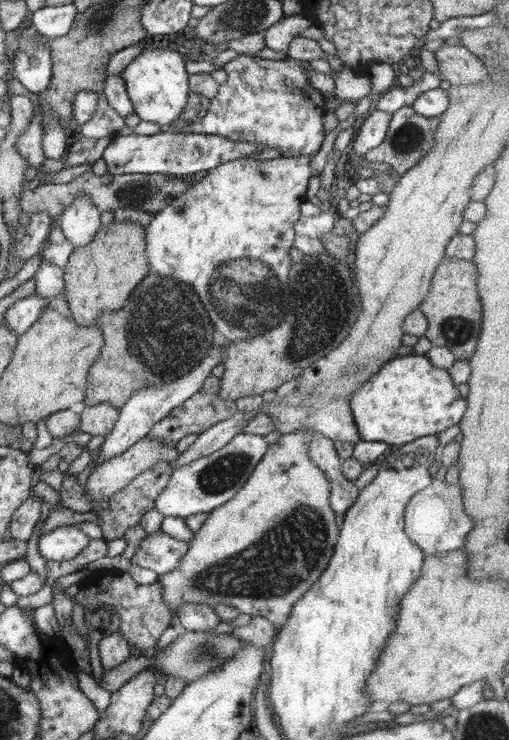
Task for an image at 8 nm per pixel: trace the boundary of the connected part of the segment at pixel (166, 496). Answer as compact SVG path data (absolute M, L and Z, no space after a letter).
M241 433L213 454L176 467L168 484L156 497L154 509L164 517L176 516L184 519L200 512L212 513L241 490L270 446L264 435Z

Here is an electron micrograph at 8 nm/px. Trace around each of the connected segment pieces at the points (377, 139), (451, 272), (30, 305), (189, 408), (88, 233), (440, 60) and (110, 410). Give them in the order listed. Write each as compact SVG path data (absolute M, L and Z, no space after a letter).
M372 109L366 115L356 138L352 141L356 158L364 156L386 138L391 118L392 114L378 109Z
M448 257L434 271L428 296L420 303L420 310L428 321L426 338L433 346L446 346L462 361L474 354L480 334L482 303L477 291L478 269L474 261Z
M34 292L30 296L13 301L4 313L3 322L10 332L16 332L18 336L24 334L42 315L42 311L48 305L48 298L42 298Z
M208 376L200 391L186 400L181 406L174 408L166 418L160 420L154 427L150 429L150 433L145 437L149 440L160 442L168 447L176 447L178 442L188 435L198 436L204 430L210 428L218 422L228 420L232 414L237 412L237 407L232 400L221 400L219 396L219 387L221 380L216 376Z
M86 193L78 194L60 214L59 226L74 248L88 245L102 225L101 210Z
M443 45L435 52L440 76L451 85L478 85L488 77L484 61L464 46Z
M108 402L86 406L79 414L79 428L82 433L94 436L107 435L119 418L119 410Z

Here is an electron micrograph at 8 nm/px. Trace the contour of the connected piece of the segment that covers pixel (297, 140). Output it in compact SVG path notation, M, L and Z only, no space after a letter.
M250 55L236 56L236 58L224 64L222 67L226 71L228 78L226 78L226 82L219 84L218 93L216 93L215 97L210 99L211 105L206 110L206 115L203 115L203 117L196 117L192 122L190 122L190 124L188 124L188 127L183 127L180 129L180 133L186 134L188 132L192 132L192 134L210 134L222 136L236 142L256 143L256 145L260 145L260 147L276 149L278 152L282 152L282 155L284 156L294 157L317 154L320 150L320 146L322 146L322 142L324 142L324 138L326 138L326 133L324 133L324 126L322 125L322 118L328 109L326 107L325 96L319 90L316 90L312 84L310 84L310 76L308 76L308 72L306 72L306 65L308 65L308 67L312 67L310 62L302 60L270 60Z

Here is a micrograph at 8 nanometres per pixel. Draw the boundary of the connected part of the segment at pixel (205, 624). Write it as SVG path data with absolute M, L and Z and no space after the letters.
M188 602L178 609L176 621L181 630L194 632L212 630L222 622L213 607L194 602Z

